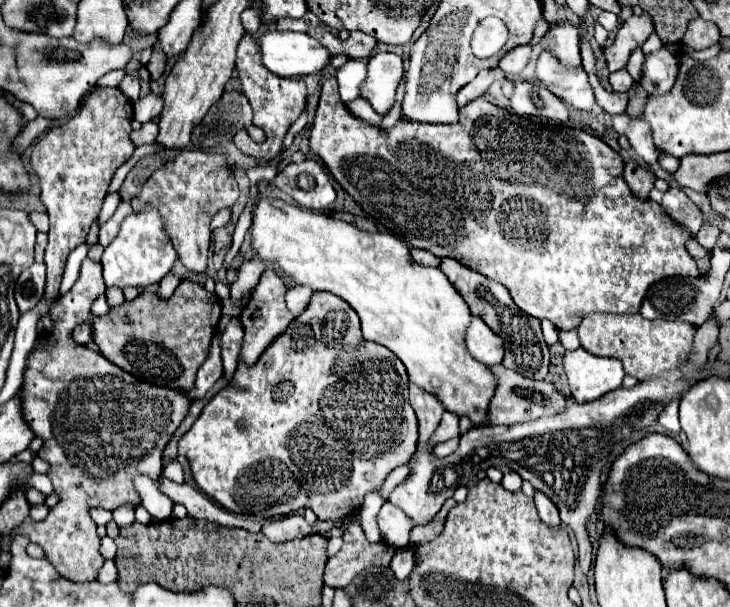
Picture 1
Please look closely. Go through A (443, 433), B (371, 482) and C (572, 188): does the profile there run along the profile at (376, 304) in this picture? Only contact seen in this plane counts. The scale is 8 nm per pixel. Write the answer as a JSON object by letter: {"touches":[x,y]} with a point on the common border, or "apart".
{"A":{"touches":[452,412]},"B":{"touches":[362,333]},"C":{"touches":[398,238]}}

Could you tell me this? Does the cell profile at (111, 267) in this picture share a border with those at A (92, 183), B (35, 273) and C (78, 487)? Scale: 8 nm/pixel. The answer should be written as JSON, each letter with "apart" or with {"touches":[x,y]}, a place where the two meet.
{"A":"apart","B":"apart","C":{"touches":[102,275]}}

